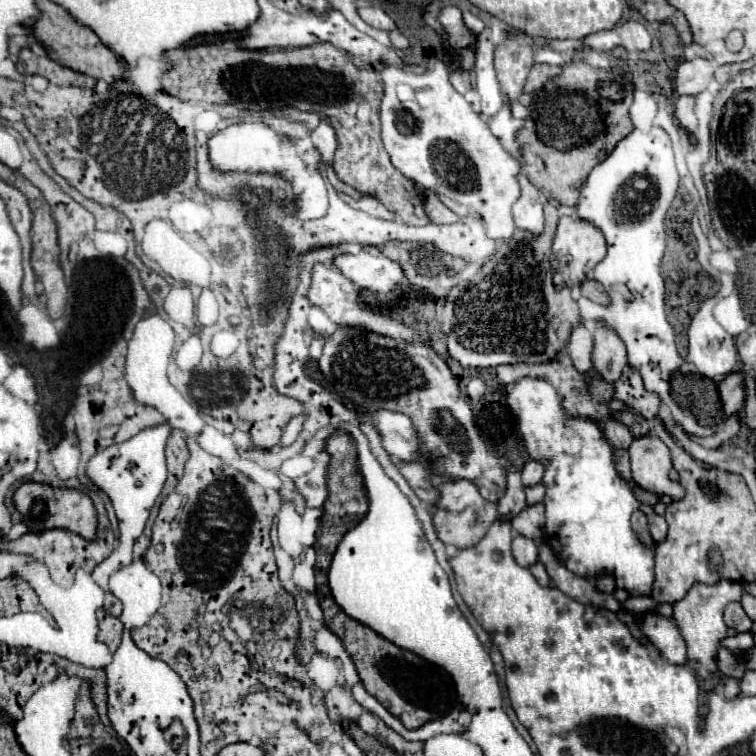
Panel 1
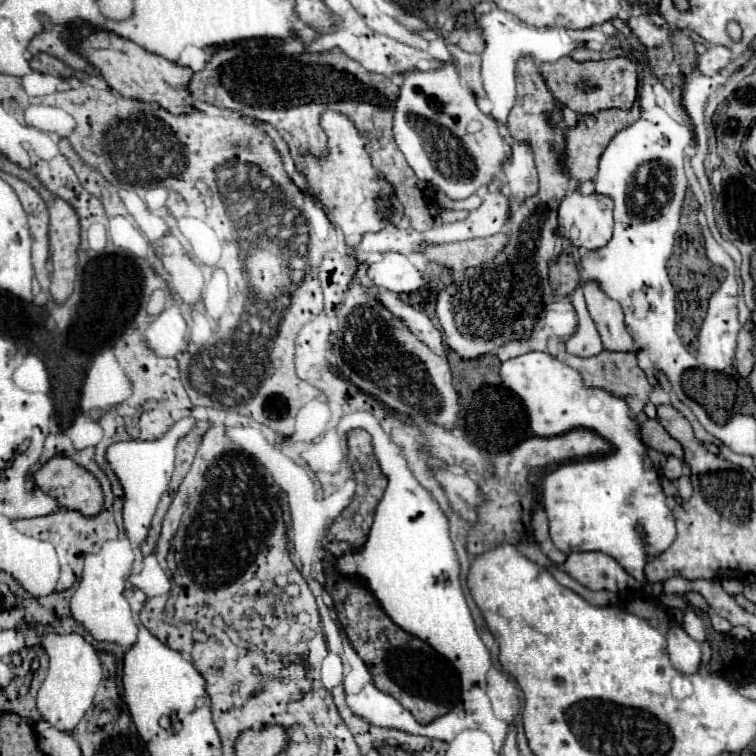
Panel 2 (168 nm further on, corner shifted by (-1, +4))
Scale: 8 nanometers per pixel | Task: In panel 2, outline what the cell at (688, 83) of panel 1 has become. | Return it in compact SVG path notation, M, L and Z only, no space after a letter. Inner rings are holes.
M723 45L709 47L709 49L699 57L697 71L703 73L703 75L715 75L715 73L721 71L727 63L731 63L731 59L733 59L731 49L725 49Z

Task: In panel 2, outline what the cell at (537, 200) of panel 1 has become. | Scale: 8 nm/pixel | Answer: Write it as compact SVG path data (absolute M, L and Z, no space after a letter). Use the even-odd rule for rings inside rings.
M515 141L511 145L511 157L505 161L505 175L513 203L521 203L525 197L537 193L537 169L527 141Z

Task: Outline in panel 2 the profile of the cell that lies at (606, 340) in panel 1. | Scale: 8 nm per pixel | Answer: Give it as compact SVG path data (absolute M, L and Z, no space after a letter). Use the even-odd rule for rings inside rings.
M585 281L583 293L587 311L597 325L603 347L609 351L635 351L635 343L625 325L621 305L611 297L607 297L597 285L597 281Z

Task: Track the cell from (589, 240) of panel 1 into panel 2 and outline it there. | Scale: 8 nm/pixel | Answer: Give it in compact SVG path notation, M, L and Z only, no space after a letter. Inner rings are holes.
M579 189L571 191L569 195L565 195L559 207L559 233L567 237L575 247L585 249L603 247L613 235L613 199L599 193L583 195L579 193Z

